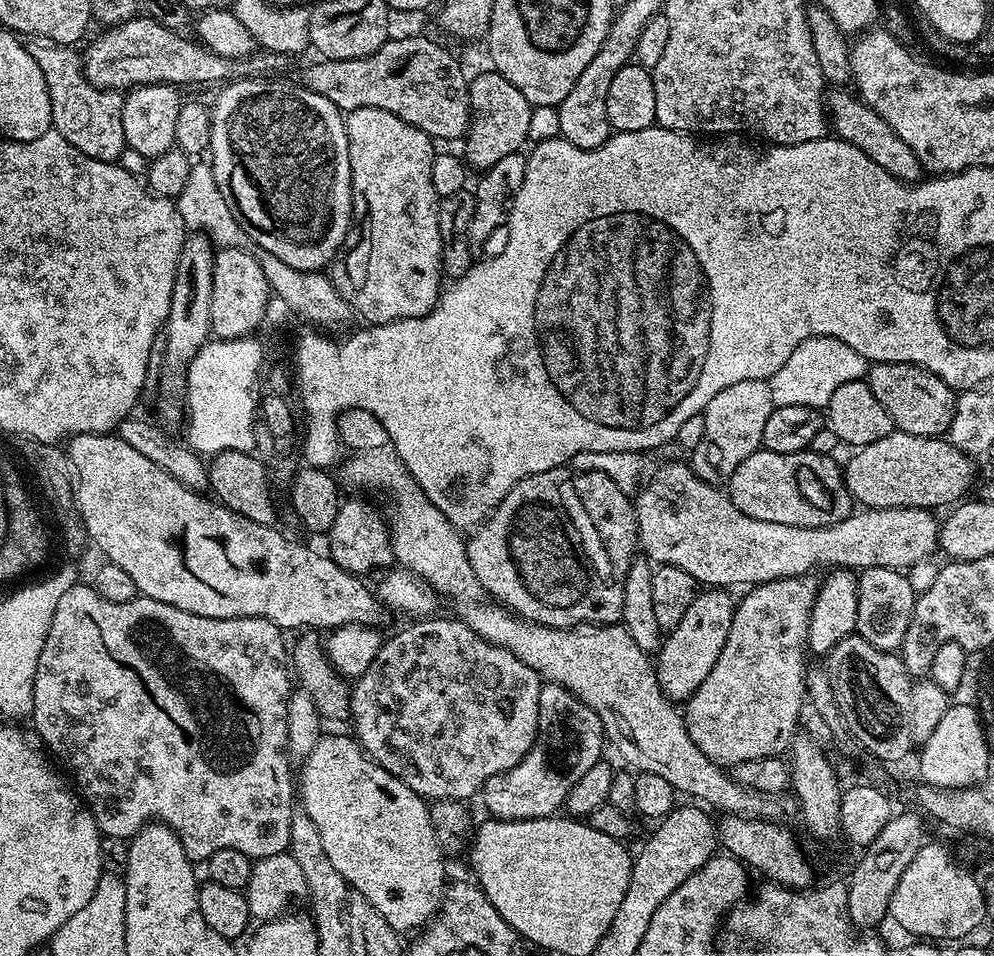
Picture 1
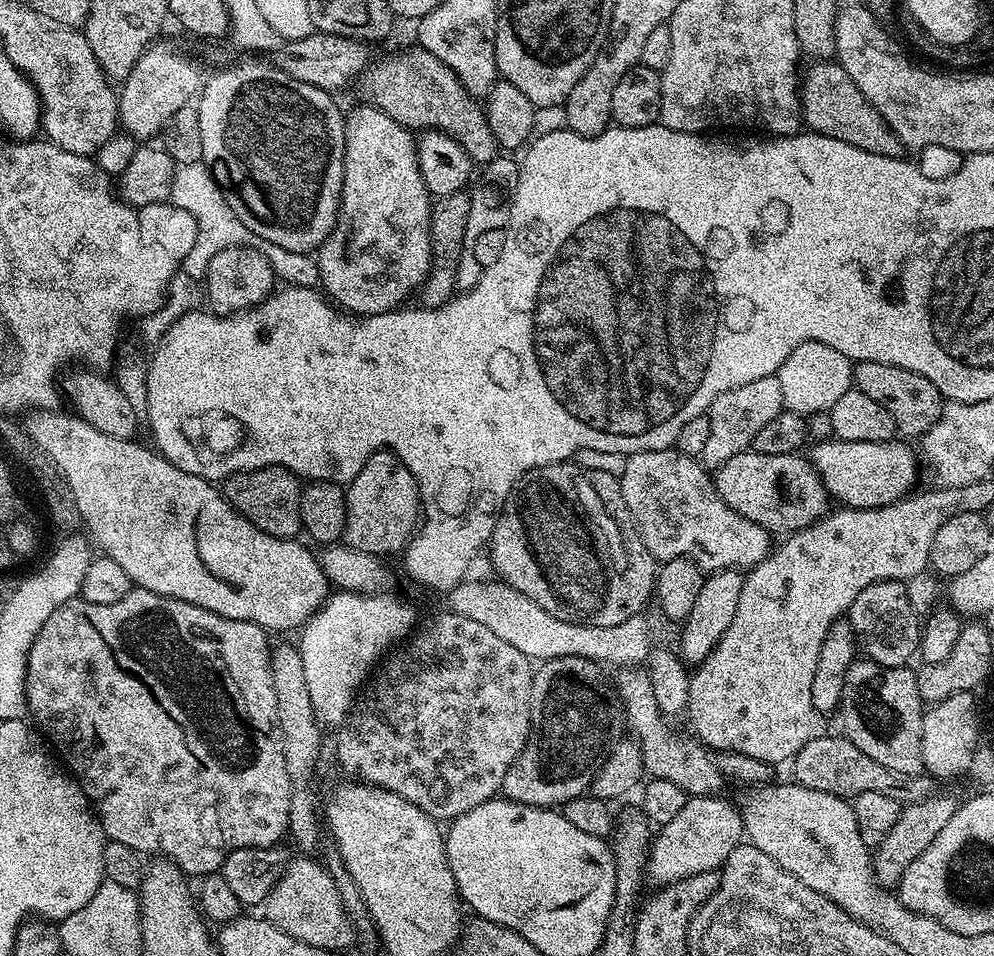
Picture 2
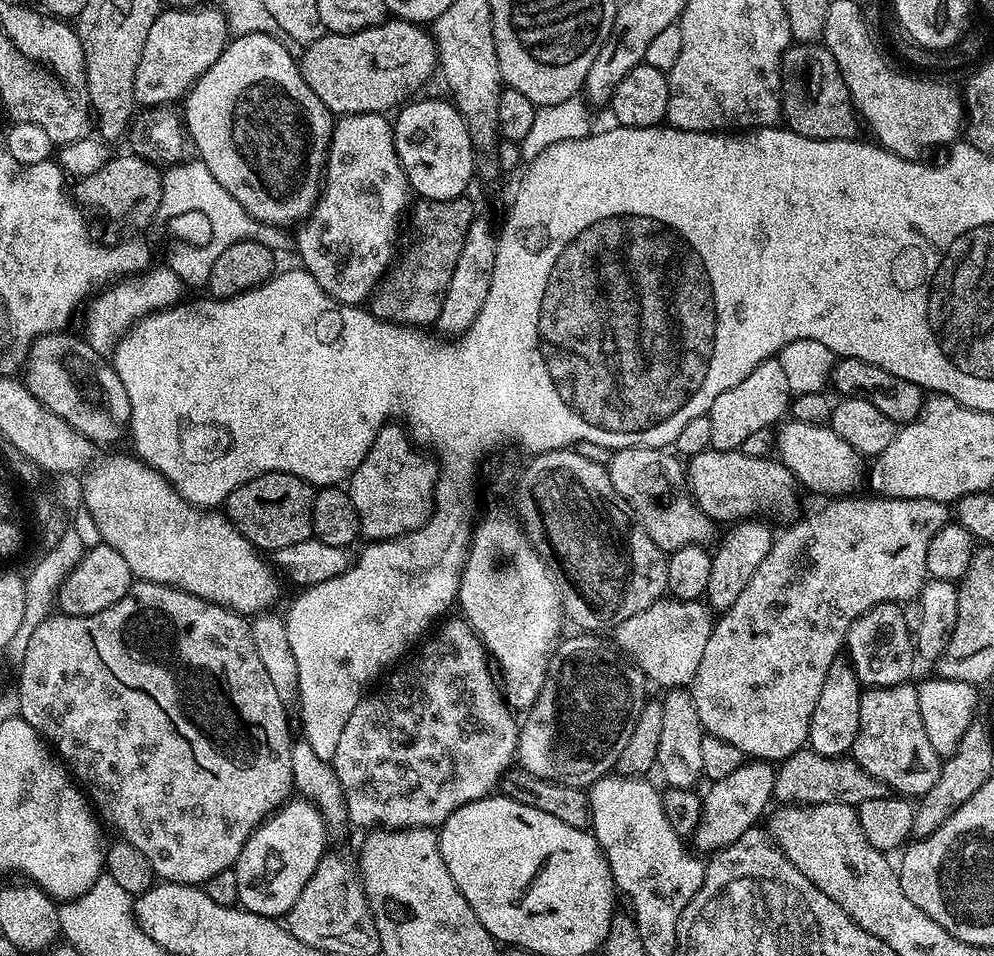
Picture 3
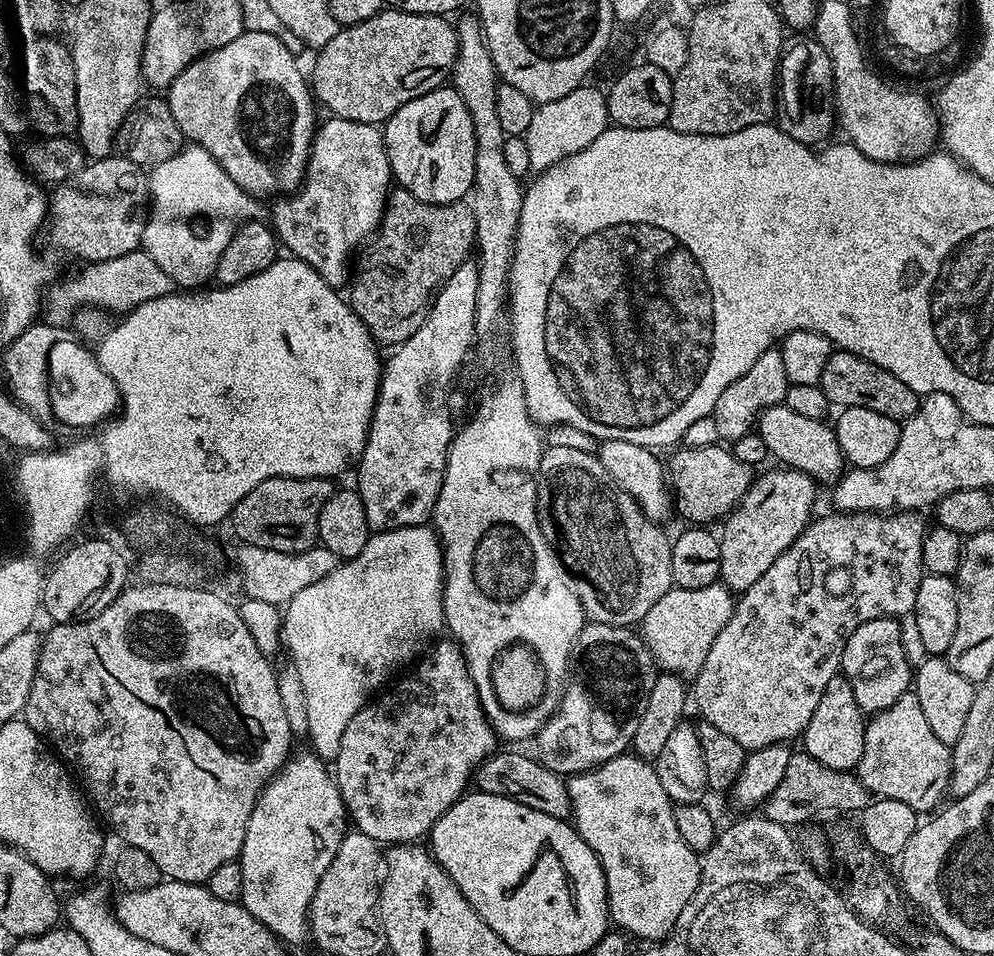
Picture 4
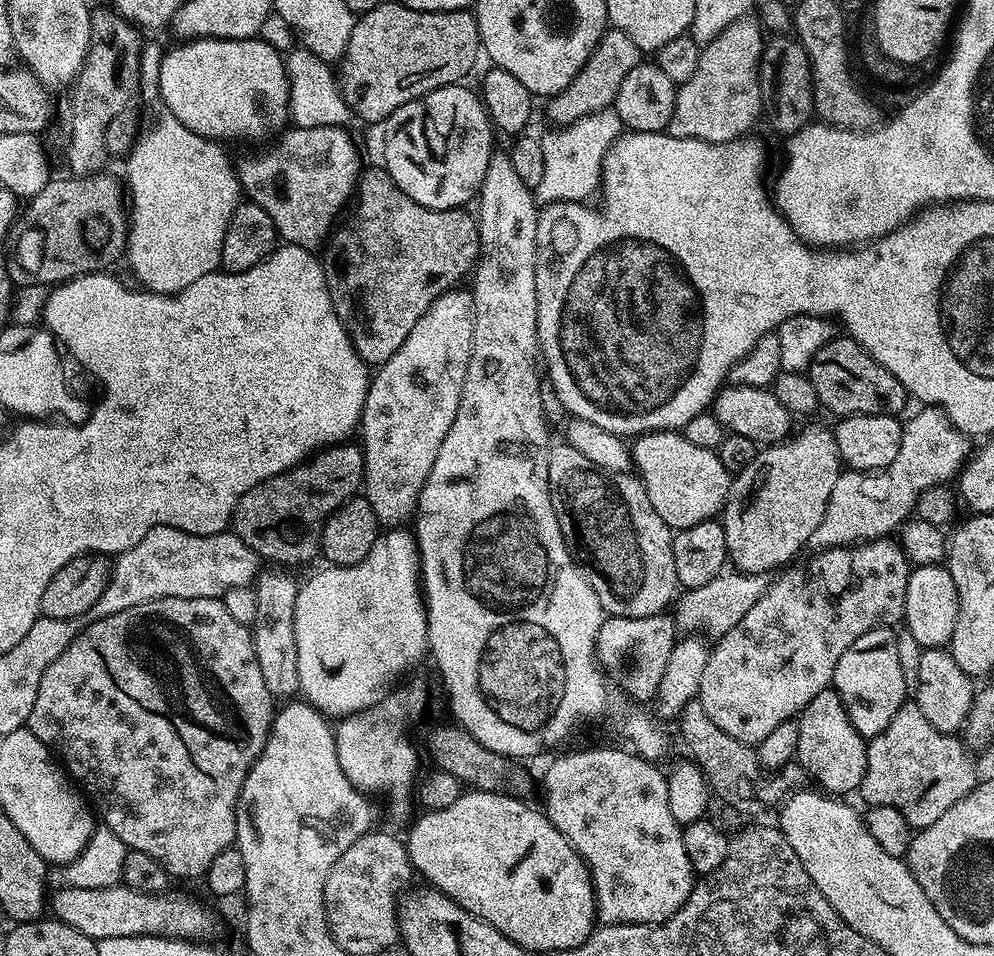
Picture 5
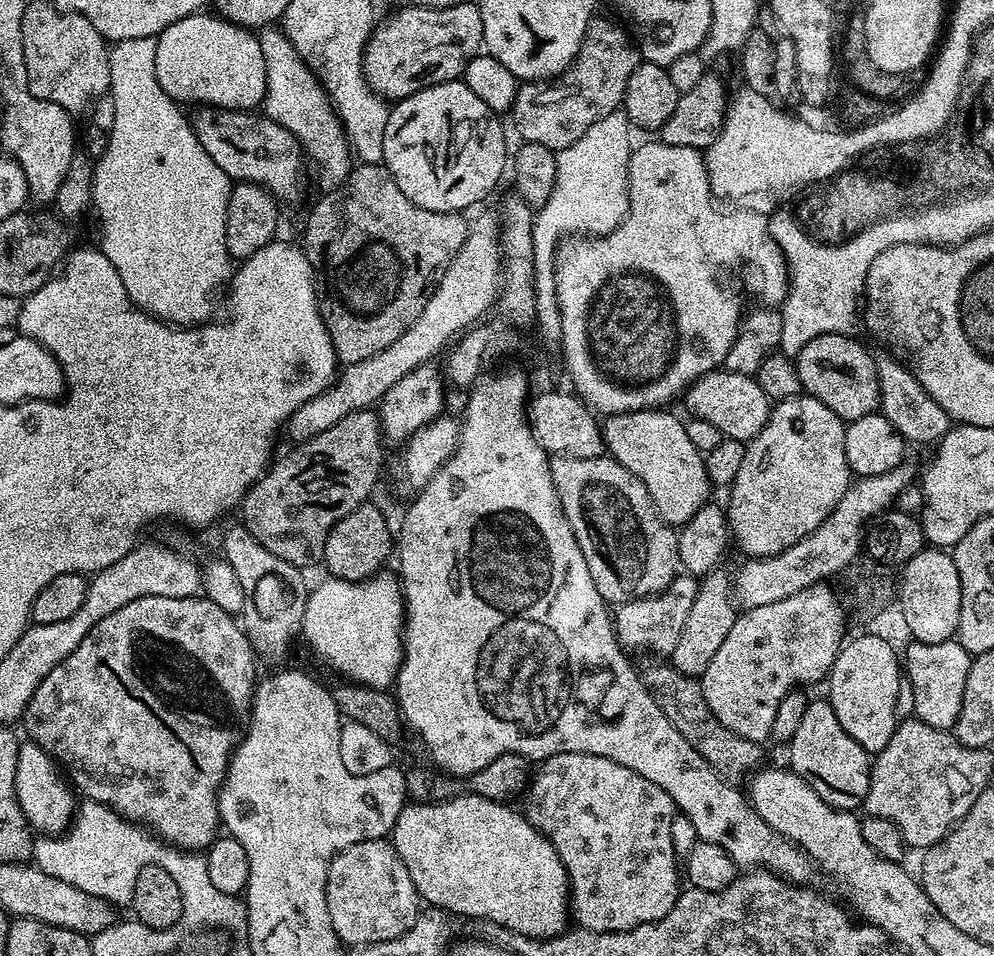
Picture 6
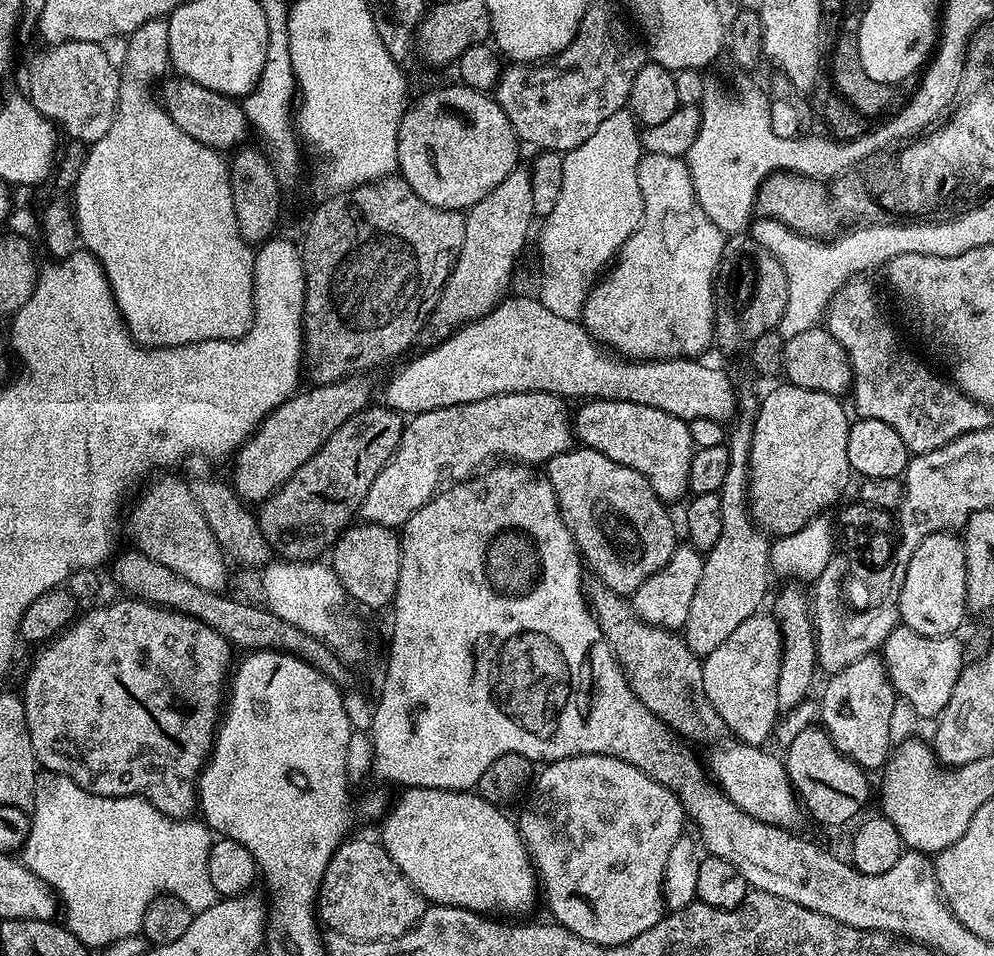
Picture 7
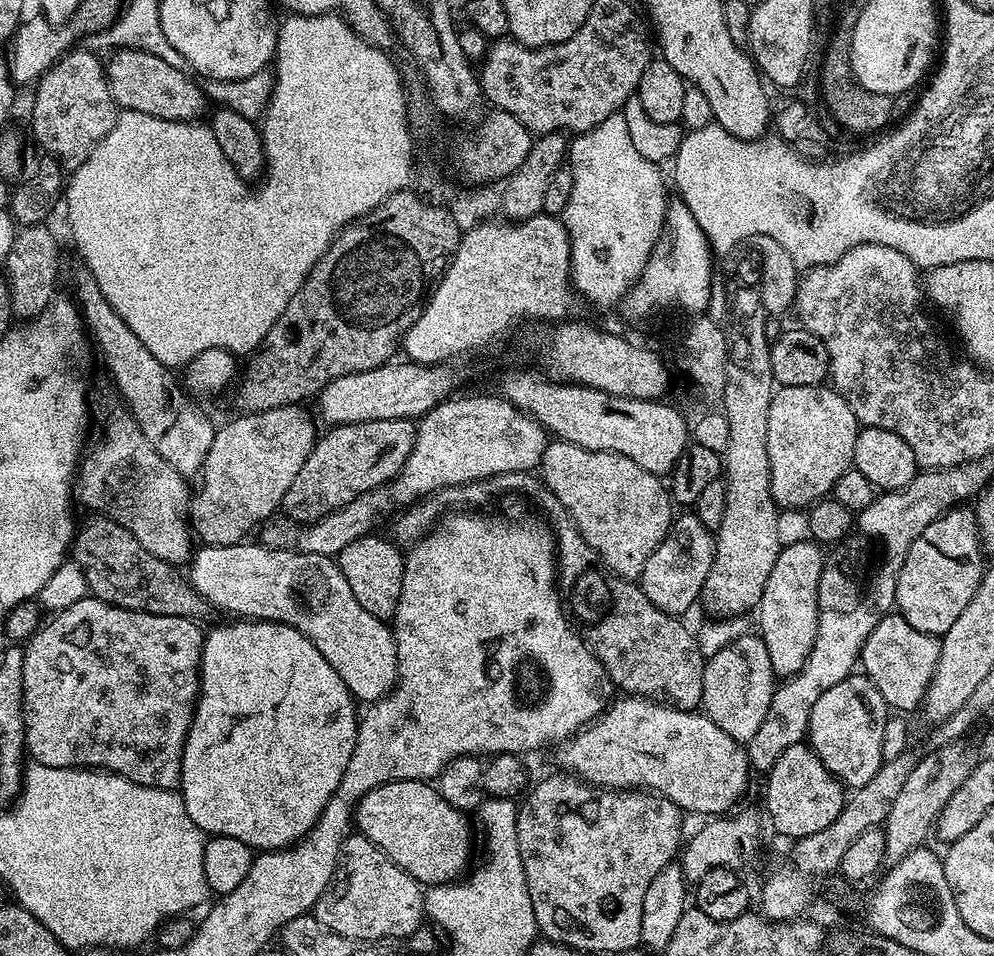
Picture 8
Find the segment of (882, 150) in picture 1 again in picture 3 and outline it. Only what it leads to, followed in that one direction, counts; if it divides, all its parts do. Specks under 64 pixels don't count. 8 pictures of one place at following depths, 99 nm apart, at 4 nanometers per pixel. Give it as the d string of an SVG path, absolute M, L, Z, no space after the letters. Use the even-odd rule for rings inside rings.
M792 44L781 64L781 107L789 131L815 140L859 137L860 117L834 56L822 44Z

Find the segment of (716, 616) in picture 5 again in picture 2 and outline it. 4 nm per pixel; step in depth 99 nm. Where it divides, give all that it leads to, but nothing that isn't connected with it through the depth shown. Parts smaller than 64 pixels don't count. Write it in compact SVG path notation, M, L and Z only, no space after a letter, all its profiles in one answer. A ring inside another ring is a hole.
M465 579L458 586L451 588L446 594L447 607L466 618L474 618L474 622L482 622L482 626L487 626L505 642L510 642L514 650L518 650L533 662L563 656L581 656L604 666L640 666L650 655L647 615L631 616L626 618L626 622L618 622L618 626L575 624L562 618L554 618L554 614L546 614L542 606L538 606L530 597L514 590L509 584L483 584L480 580L472 579Z

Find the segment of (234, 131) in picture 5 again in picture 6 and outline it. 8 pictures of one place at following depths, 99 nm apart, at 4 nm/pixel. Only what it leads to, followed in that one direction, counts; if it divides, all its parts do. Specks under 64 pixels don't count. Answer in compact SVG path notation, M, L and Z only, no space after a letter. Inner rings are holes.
M208 14L182 18L156 37L154 70L162 90L171 100L191 106L243 112L263 105L267 76L258 36L219 14L204 15Z

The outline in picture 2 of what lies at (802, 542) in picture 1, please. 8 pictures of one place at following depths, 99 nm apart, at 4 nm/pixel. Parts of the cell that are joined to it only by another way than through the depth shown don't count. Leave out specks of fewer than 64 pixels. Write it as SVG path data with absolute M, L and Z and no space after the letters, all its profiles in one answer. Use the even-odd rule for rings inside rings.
M674 446L633 452L625 459L618 480L620 496L632 515L631 523L657 561L685 556L711 574L722 568L751 570L768 557L768 531L726 506L709 469L697 457L682 454Z

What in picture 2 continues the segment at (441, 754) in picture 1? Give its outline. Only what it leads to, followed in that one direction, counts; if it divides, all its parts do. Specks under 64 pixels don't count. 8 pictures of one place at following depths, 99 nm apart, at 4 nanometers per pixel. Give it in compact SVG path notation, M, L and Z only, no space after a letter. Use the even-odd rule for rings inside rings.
M443 610L429 620L421 619L414 631L405 636L403 641L391 649L379 661L378 667L371 673L362 691L357 695L352 711L348 713L340 725L336 736L336 760L349 772L349 777L359 778L363 783L373 784L375 788L385 788L398 794L418 806L426 814L430 814L437 822L451 822L457 816L466 814L466 810L474 810L474 806L482 806L482 802L493 799L503 789L504 779L512 763L519 758L528 744L528 735L532 733L530 718L530 698L532 697L533 661L524 656L510 642L498 638L498 634L482 626L482 622L474 622L474 618L466 618L451 610Z

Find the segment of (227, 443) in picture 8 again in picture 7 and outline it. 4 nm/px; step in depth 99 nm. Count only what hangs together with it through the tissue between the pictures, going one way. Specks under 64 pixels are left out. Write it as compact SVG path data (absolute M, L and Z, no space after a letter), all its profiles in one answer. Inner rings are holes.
M364 374L348 376L333 384L317 384L297 391L296 395L282 402L265 420L260 422L256 431L240 445L235 453L236 465L232 468L231 487L244 502L263 502L286 483L291 476L354 414L369 407L372 384Z

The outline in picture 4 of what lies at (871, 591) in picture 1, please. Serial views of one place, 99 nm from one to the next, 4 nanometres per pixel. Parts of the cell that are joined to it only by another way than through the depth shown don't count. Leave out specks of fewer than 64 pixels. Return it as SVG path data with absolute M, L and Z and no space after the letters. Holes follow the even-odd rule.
M883 616L858 626L846 642L840 667L850 682L850 690L854 690L861 712L875 714L896 702L914 684L914 666L907 660L902 646L899 619Z

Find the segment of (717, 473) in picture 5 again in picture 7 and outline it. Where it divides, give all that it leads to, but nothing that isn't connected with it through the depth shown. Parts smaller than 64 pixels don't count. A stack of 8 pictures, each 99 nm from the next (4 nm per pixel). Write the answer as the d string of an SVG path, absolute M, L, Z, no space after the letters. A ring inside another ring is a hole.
M585 399L580 409L574 412L574 436L583 447L592 448L596 452L606 454L614 462L622 466L630 466L630 470L638 470L646 482L665 502L685 499L688 492L688 475L690 474L690 458L693 454L692 439L688 429L688 421L674 418L674 414L666 414L666 410L658 410L654 406L642 406L625 400Z

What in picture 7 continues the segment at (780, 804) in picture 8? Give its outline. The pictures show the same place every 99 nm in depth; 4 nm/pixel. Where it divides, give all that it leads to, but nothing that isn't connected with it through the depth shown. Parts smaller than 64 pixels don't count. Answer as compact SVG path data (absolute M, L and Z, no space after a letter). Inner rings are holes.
M823 727L802 730L802 734L786 746L786 752L784 769L807 815L809 812L820 824L844 824L847 820L855 821L861 815L859 812L868 804L869 773L841 754Z

